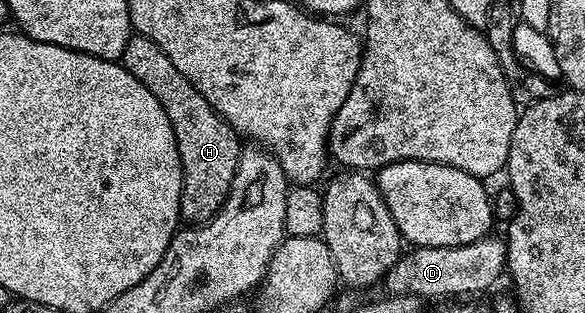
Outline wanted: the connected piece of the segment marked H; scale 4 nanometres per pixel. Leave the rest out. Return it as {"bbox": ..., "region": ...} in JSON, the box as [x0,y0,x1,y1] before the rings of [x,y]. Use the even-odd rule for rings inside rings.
{"bbox":[121,33,244,224],"region":[[[135,33],[124,44],[121,64],[164,108],[168,124],[176,136],[176,148],[182,161],[182,195],[180,196],[180,218],[186,224],[201,224],[213,216],[224,204],[236,176],[238,157],[244,146],[239,135],[214,111],[212,104],[204,100],[191,82],[176,69],[176,64],[160,52],[160,48],[143,34]]]}

